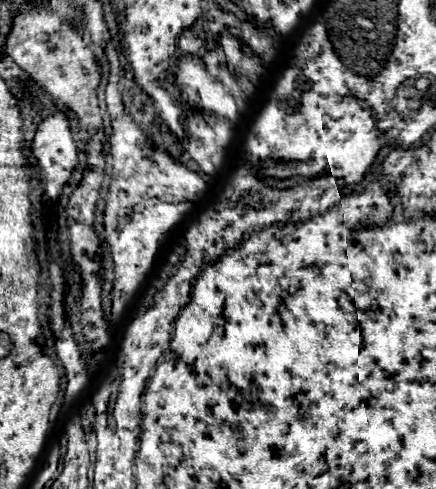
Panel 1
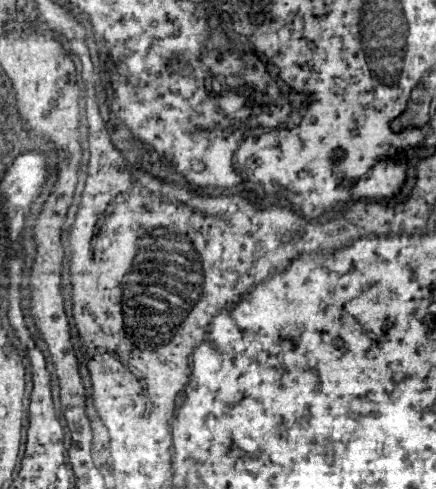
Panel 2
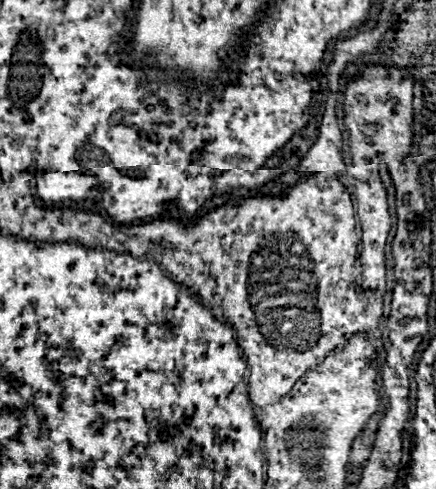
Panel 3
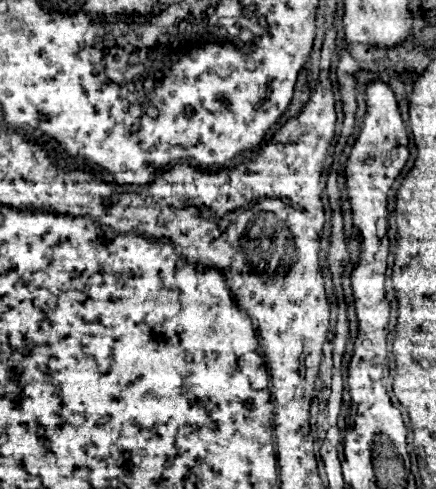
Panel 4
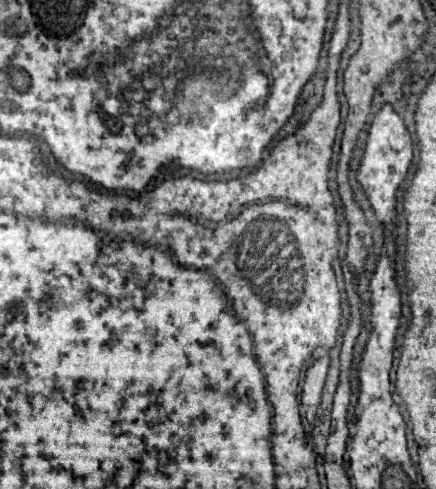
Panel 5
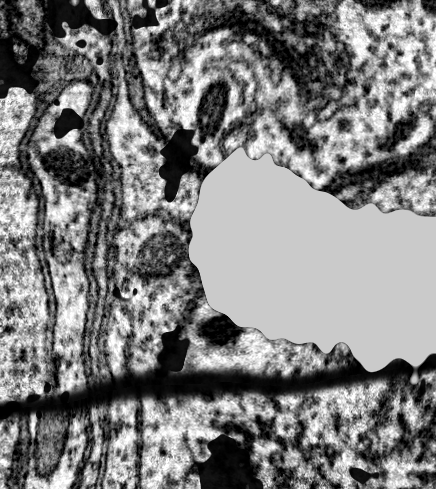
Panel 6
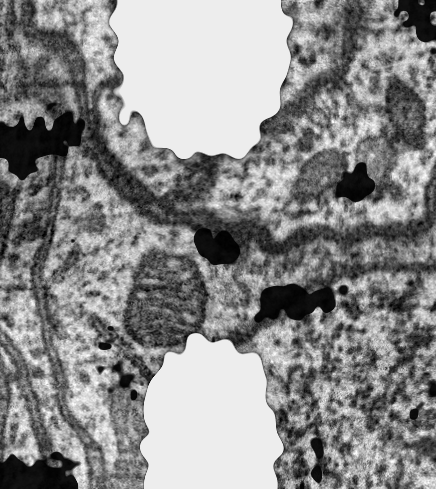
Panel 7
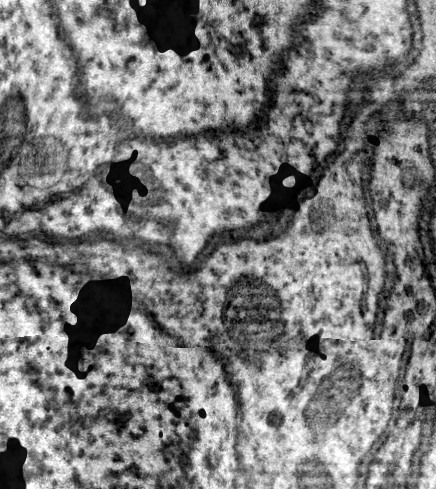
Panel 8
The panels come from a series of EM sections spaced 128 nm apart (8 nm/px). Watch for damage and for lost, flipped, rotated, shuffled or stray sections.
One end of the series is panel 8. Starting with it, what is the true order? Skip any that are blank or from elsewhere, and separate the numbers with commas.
8, 7, 3, 2, 1, 5, 4, 6

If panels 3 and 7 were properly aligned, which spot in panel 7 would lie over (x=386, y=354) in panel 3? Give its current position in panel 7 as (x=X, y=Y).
(x=56, y=348)

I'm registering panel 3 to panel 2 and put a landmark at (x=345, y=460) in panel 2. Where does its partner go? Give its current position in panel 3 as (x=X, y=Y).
(x=112, y=460)

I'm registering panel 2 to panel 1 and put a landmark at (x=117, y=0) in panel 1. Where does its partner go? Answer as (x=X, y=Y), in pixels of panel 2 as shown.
(x=105, y=12)

